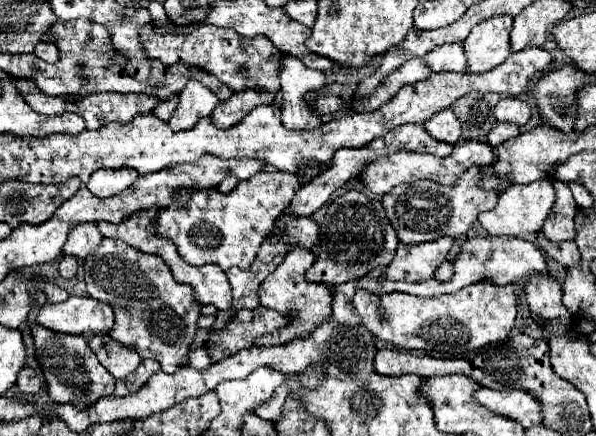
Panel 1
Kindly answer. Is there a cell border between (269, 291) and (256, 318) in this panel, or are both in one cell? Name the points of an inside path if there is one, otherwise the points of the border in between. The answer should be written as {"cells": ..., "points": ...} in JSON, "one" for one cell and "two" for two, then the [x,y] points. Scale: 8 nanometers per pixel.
{"cells":"two","points":[[254,346],[255,341],[259,337],[273,334],[276,330],[286,327],[286,324],[289,324],[292,319],[292,313],[284,314],[260,304]]}

